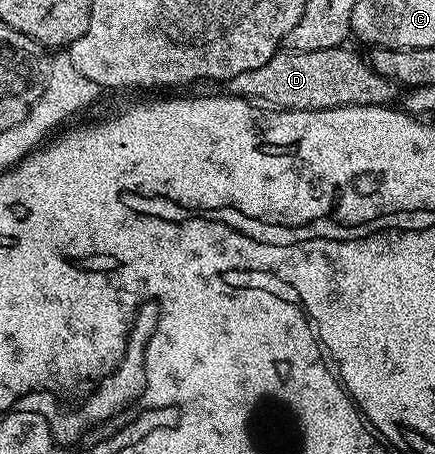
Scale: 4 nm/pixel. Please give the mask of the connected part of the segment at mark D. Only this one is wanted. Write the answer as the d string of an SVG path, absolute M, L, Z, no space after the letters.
M344 45L333 49L317 49L313 53L280 49L276 55L269 57L269 61L265 61L265 65L261 65L261 69L226 80L226 94L242 95L268 108L284 111L320 111L330 107L394 104L396 84L381 77L381 73L372 69L364 56L362 59L349 48Z

